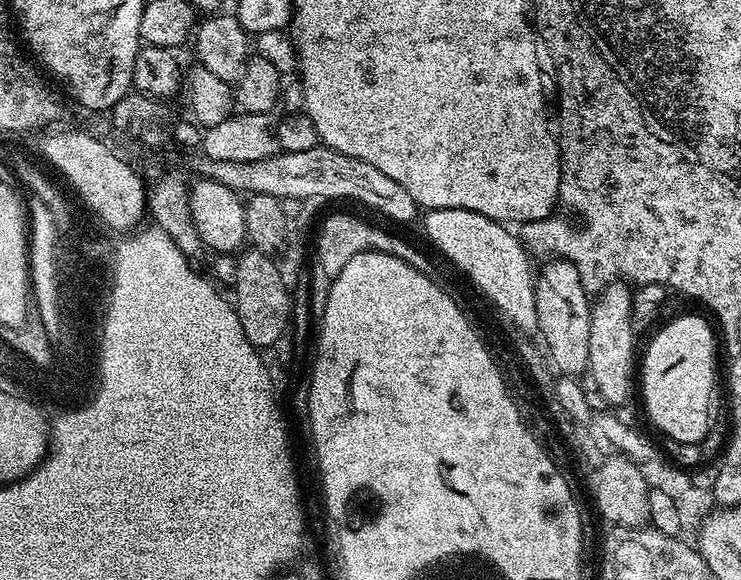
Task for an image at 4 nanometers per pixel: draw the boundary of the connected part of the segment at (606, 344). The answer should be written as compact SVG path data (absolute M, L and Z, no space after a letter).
M613 282L595 297L590 318L590 354L588 372L598 382L602 398L609 406L624 404L632 396L632 387L637 387L638 376L632 373L632 359L637 359L636 332L632 319L633 289L624 282Z

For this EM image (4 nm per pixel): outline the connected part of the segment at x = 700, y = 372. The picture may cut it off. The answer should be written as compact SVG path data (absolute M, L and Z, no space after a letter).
M680 316L677 320L672 320L652 341L648 344L648 349L643 349L642 360L644 356L644 376L642 372L642 388L644 384L644 408L648 411L648 416L652 419L652 424L660 432L665 432L669 436L669 441L677 444L698 444L700 439L708 433L710 415L708 416L708 407L712 404L712 383L716 380L716 340L712 337L712 328L700 316Z

